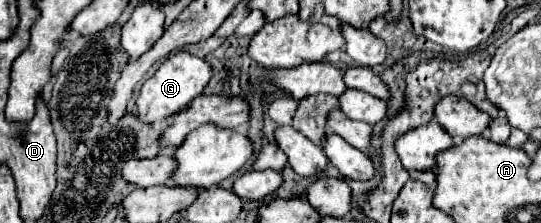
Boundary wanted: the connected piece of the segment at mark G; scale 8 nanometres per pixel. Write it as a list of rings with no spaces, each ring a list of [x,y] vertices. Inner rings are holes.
[[[185,50],[173,52],[159,66],[159,70],[141,86],[141,92],[139,92],[139,98],[137,98],[139,120],[153,124],[157,120],[163,120],[163,118],[173,116],[175,112],[183,110],[183,108],[187,108],[191,104],[191,100],[205,90],[211,76],[213,76],[213,66],[205,58],[199,58],[199,56],[185,52]]]

